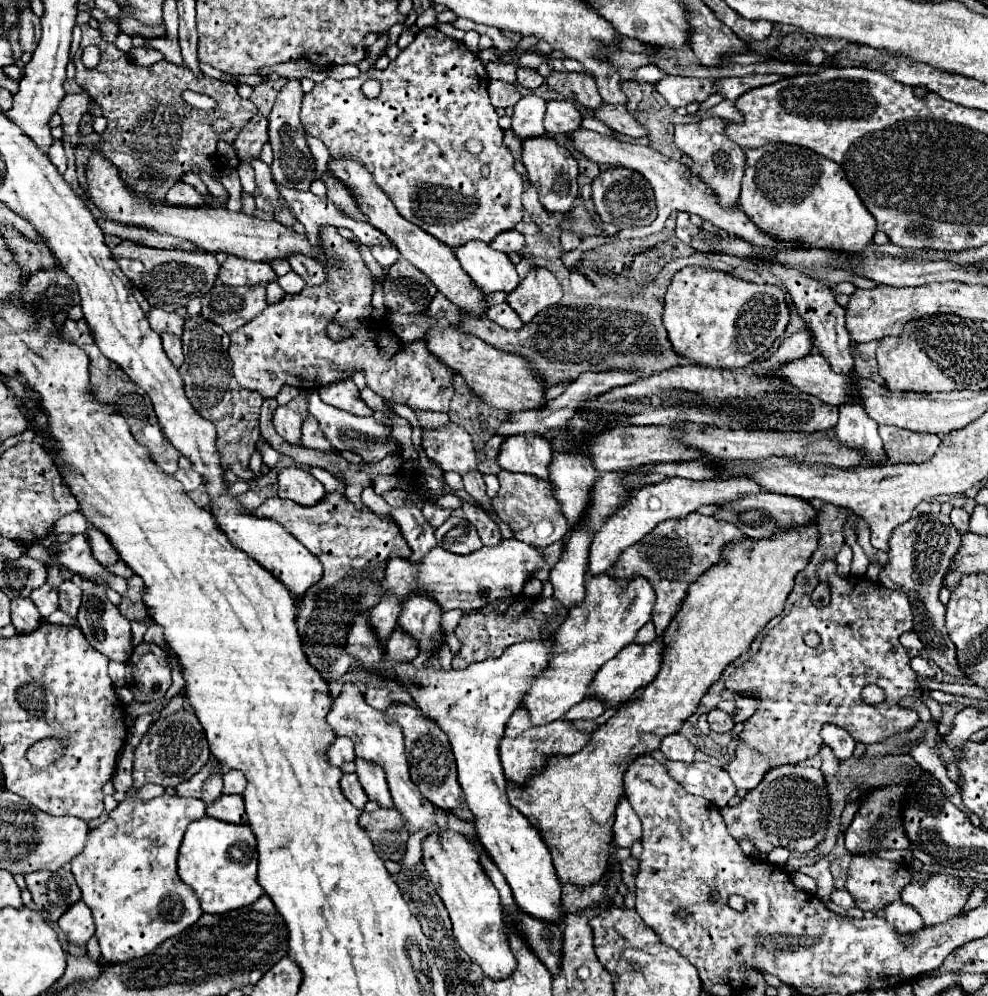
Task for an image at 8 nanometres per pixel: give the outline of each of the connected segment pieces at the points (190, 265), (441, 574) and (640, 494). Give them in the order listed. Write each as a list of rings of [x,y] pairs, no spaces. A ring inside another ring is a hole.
[[[125,240],[111,250],[111,256],[113,260],[117,260],[119,268],[125,272],[131,284],[141,290],[149,306],[163,308],[165,312],[175,312],[179,306],[187,306],[189,300],[209,292],[219,272],[219,262],[215,254],[211,252],[157,250],[157,248],[149,248],[149,246],[141,246],[141,244]]]
[[[503,540],[495,548],[483,546],[481,550],[467,556],[457,556],[435,546],[417,564],[413,564],[409,558],[391,556],[385,566],[385,576],[381,582],[381,596],[393,594],[399,600],[399,604],[403,604],[409,596],[425,592],[437,604],[441,604],[441,610],[445,612],[453,608],[471,612],[495,602],[497,598],[519,594],[525,582],[543,564],[545,560],[541,552],[537,552],[535,546],[529,546],[517,540]]]
[[[671,478],[671,480],[659,482],[659,484],[645,486],[645,488],[629,492],[629,502],[625,502],[625,508],[621,508],[621,512],[613,512],[613,516],[609,516],[609,520],[605,520],[605,524],[601,526],[601,532],[597,532],[597,536],[593,538],[593,544],[589,550],[589,574],[597,576],[597,574],[607,572],[625,548],[639,542],[661,520],[683,518],[683,516],[695,512],[703,504],[731,502],[731,500],[737,500],[743,494],[751,494],[751,492],[757,494],[757,492],[761,492],[761,488],[753,480],[745,480],[745,478],[707,480],[707,482]]]

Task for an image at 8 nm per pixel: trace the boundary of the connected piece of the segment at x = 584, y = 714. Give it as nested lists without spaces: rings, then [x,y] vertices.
[[[583,700],[577,706],[573,706],[561,719],[577,720],[577,718],[597,718],[605,712],[605,708],[601,706],[601,700]]]

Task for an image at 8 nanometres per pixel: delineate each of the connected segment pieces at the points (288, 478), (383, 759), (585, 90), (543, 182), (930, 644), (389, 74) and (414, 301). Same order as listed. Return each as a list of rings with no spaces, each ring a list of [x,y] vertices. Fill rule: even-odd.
[[[289,466],[277,472],[279,476],[279,498],[293,500],[301,506],[313,506],[325,496],[323,484],[307,470]]]
[[[345,682],[341,688],[341,694],[333,700],[333,708],[327,714],[327,724],[335,730],[337,736],[347,736],[355,744],[355,754],[363,760],[379,764],[387,774],[387,784],[395,802],[395,808],[405,816],[409,834],[417,832],[419,828],[433,828],[433,804],[421,796],[421,792],[415,788],[415,784],[409,778],[409,766],[405,758],[405,746],[403,746],[403,734],[397,722],[389,720],[385,712],[379,712],[371,708],[361,688],[355,682]]]
[[[553,70],[547,78],[545,84],[555,90],[557,94],[561,94],[567,100],[573,100],[585,108],[599,108],[601,96],[597,92],[595,80],[591,76],[585,74],[573,74],[573,72],[563,72],[563,70]]]
[[[541,136],[533,140],[523,142],[523,158],[521,162],[527,168],[529,182],[537,186],[539,202],[545,206],[547,212],[553,214],[567,214],[573,208],[573,200],[579,196],[579,184],[577,184],[577,160],[559,144],[555,144],[551,138]]]
[[[919,514],[913,516],[909,522],[897,526],[889,540],[889,564],[881,568],[879,582],[885,588],[901,590],[909,596],[913,604],[915,616],[915,632],[921,642],[925,642],[923,656],[929,656],[943,672],[951,676],[963,676],[957,660],[955,660],[955,646],[947,636],[945,630],[945,606],[939,602],[939,590],[943,576],[955,556],[957,548],[961,546],[961,536],[957,534],[951,520],[943,514]]]
[[[423,28],[385,70],[369,70],[341,82],[327,78],[315,84],[313,92],[303,96],[301,122],[311,136],[327,146],[331,156],[357,156],[399,214],[443,244],[451,248],[467,244],[469,240],[491,244],[493,236],[513,230],[523,218],[523,178],[515,172],[515,158],[503,142],[503,130],[489,102],[487,84],[489,76],[483,62],[471,54],[463,42],[445,36],[437,28]],[[369,78],[381,80],[381,94],[373,100],[367,100],[361,92],[361,84]],[[471,138],[483,142],[481,154],[469,154],[465,150],[465,142]]]
[[[399,258],[387,270],[383,290],[385,290],[387,310],[399,314],[425,312],[429,302],[437,294],[433,282],[405,258]]]

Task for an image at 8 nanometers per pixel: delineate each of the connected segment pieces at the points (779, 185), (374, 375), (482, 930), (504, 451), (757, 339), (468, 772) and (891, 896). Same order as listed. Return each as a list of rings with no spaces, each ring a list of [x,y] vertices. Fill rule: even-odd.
[[[765,144],[763,148],[745,148],[743,152],[747,158],[747,168],[741,182],[739,206],[765,234],[777,240],[805,240],[805,244],[811,248],[845,248],[849,252],[859,252],[871,244],[877,222],[845,178],[843,168],[833,160],[793,144]]]
[[[325,226],[321,228],[321,246],[343,260],[343,268],[327,268],[327,282],[321,286],[305,286],[297,296],[285,296],[281,302],[267,306],[259,316],[255,316],[249,324],[241,326],[237,332],[231,334],[229,356],[233,362],[233,376],[235,380],[249,390],[257,390],[263,398],[275,398],[283,386],[295,386],[301,390],[317,390],[321,384],[331,384],[343,378],[353,376],[357,368],[365,372],[367,386],[383,398],[389,398],[399,404],[407,404],[409,408],[417,410],[435,410],[435,412],[449,412],[449,402],[453,398],[453,384],[451,378],[455,376],[453,370],[441,364],[435,356],[431,356],[425,348],[425,342],[413,342],[403,346],[397,336],[387,330],[375,328],[371,324],[359,322],[359,316],[369,316],[373,310],[371,294],[373,294],[373,276],[369,268],[363,264],[363,258],[351,240],[345,240],[337,234],[337,228]],[[337,322],[347,326],[349,338],[331,340],[327,336],[327,324]]]
[[[441,830],[439,834],[431,834],[423,840],[423,866],[435,886],[435,892],[441,896],[451,922],[453,922],[453,936],[457,938],[461,950],[477,962],[487,976],[493,980],[507,978],[515,970],[515,956],[511,954],[507,928],[503,922],[503,906],[499,900],[499,892],[493,886],[491,878],[485,874],[479,852],[467,836],[457,832]]]
[[[527,432],[505,438],[497,462],[503,470],[533,474],[541,480],[547,480],[547,464],[551,460],[551,444],[545,436]]]
[[[683,268],[667,294],[663,324],[679,356],[711,368],[743,368],[761,358],[789,322],[785,294],[777,286],[757,286],[707,268]]]
[[[365,612],[365,616],[357,616],[357,620],[353,620],[347,632],[345,648],[353,656],[355,664],[367,674],[387,674],[397,684],[405,686],[413,702],[421,708],[421,714],[437,722],[437,726],[447,734],[457,764],[457,778],[465,794],[465,804],[475,816],[473,822],[479,844],[487,850],[485,854],[505,876],[517,906],[533,918],[559,924],[565,914],[561,914],[561,886],[551,862],[551,852],[529,820],[509,804],[505,792],[507,782],[499,762],[499,742],[505,724],[519,706],[521,696],[533,684],[535,676],[547,668],[551,636],[537,642],[513,644],[501,658],[469,664],[465,670],[445,672],[429,666],[415,668],[411,662],[405,662],[393,666],[389,672],[385,668],[385,644],[381,644],[379,636],[375,636],[373,626],[369,624],[369,614]]]
[[[853,856],[849,864],[849,876],[845,882],[845,888],[855,898],[855,906],[863,912],[875,912],[883,910],[887,904],[897,900],[901,896],[901,888],[905,888],[911,882],[911,870],[905,864],[889,862],[879,856],[865,858],[865,856]]]

